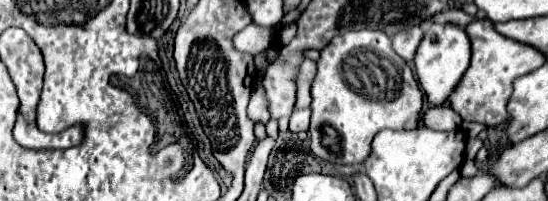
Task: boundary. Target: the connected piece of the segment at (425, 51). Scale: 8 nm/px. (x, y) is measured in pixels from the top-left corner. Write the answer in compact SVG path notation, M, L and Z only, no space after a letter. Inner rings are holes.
M431 23L425 29L423 41L415 55L415 73L431 105L441 105L449 101L453 87L459 83L459 79L469 67L469 59L471 59L471 41L463 27L453 23Z

